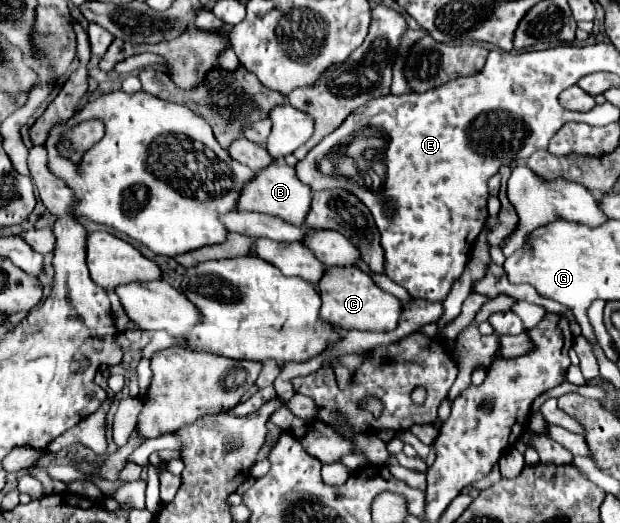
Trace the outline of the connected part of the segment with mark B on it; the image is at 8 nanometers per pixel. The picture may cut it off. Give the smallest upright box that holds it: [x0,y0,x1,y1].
[237,162,313,226]

